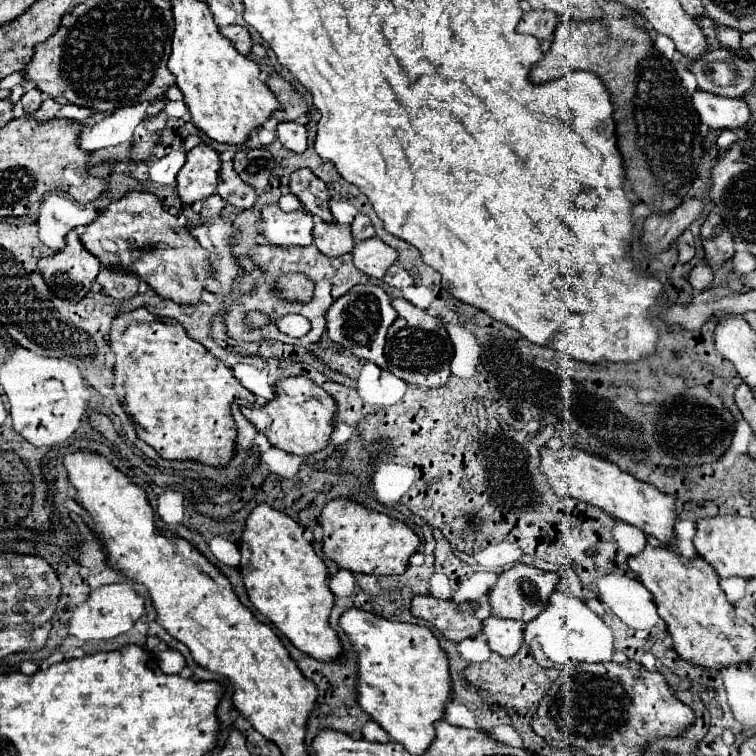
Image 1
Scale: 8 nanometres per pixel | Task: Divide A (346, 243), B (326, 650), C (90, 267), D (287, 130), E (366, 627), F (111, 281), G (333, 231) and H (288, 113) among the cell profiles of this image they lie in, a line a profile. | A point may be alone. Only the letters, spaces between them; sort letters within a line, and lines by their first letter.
A G
B
C
D
E
F
H

